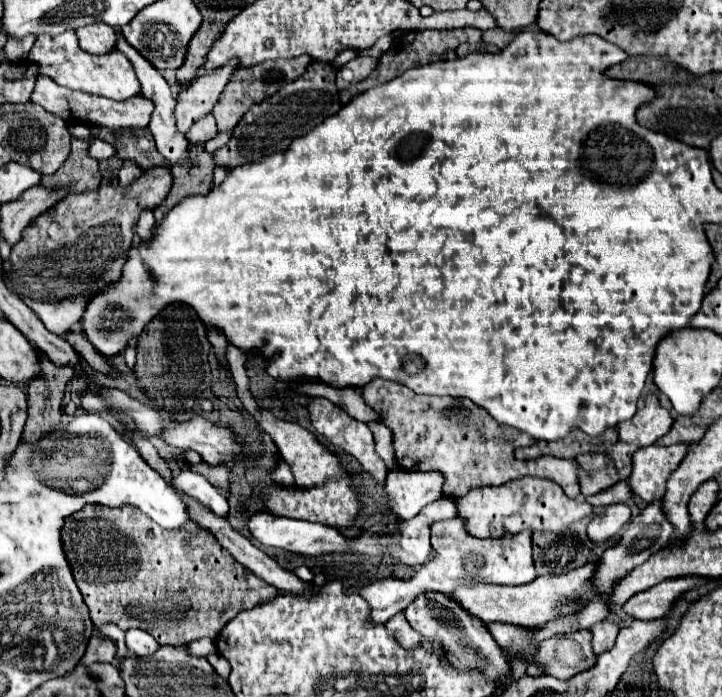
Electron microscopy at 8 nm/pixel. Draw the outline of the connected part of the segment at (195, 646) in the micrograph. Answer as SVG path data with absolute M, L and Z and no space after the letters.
M199 638L199 640L195 640L195 642L191 642L189 646L189 652L191 654L197 654L199 657L207 657L211 652L215 652L217 648L215 648L215 640L213 638Z

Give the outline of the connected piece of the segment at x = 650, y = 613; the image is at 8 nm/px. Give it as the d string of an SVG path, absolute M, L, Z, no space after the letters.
M681 576L673 580L665 580L645 592L635 594L625 602L625 612L635 620L655 620L673 610L673 604L695 586L705 584L703 576Z

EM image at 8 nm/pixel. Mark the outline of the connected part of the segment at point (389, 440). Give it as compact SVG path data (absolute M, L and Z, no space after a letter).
M369 422L367 424L375 436L375 448L379 452L379 456L385 460L387 470L397 468L397 458L395 458L395 450L393 450L393 432L385 426L385 424L377 424L377 422Z

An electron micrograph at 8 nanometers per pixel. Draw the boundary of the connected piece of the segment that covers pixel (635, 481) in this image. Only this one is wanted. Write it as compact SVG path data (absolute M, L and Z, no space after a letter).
M653 444L639 448L633 456L633 474L629 478L633 494L645 502L661 500L667 476L681 464L687 450L687 444L675 444L667 448Z

